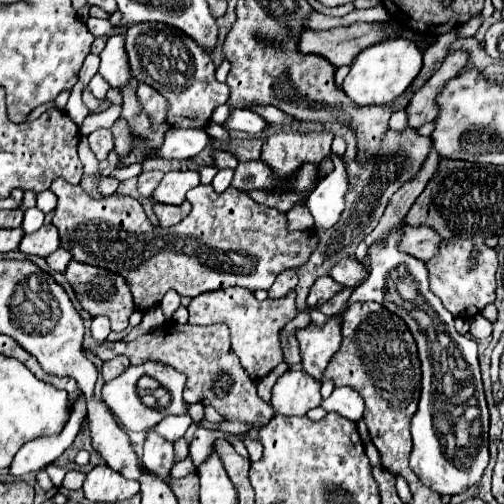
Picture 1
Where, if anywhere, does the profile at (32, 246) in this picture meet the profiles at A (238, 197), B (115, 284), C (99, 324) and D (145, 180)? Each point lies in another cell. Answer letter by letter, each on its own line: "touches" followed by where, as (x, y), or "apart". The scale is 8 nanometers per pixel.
A: touches (58, 233)
B: apart
C: apart
D: apart

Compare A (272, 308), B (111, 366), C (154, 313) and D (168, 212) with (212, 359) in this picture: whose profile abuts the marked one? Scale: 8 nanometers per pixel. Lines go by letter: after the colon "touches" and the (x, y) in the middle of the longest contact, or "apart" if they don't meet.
A: touches (230, 345)
B: touches (118, 356)
C: touches (155, 329)
D: apart

